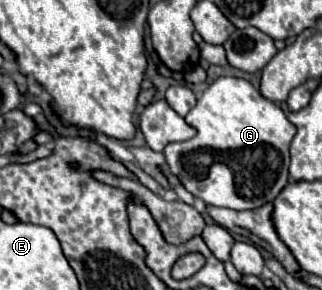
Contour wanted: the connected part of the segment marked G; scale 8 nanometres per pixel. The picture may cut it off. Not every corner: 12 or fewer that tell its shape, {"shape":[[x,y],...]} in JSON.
{"shape":[[242,78],[214,80],[164,148],[196,198],[256,210],[288,186],[296,128]]}

